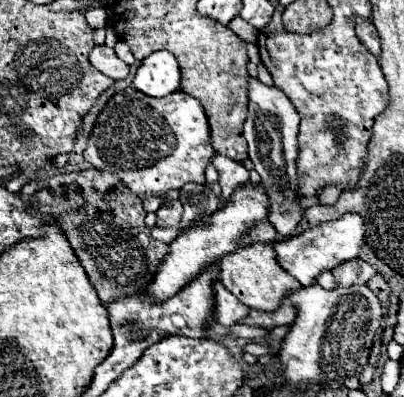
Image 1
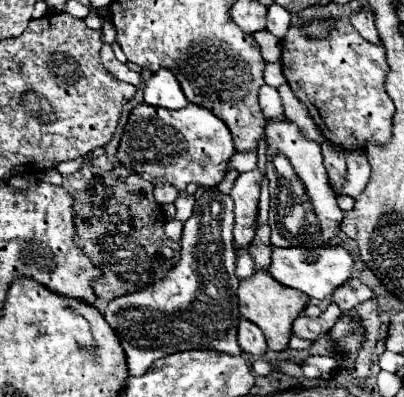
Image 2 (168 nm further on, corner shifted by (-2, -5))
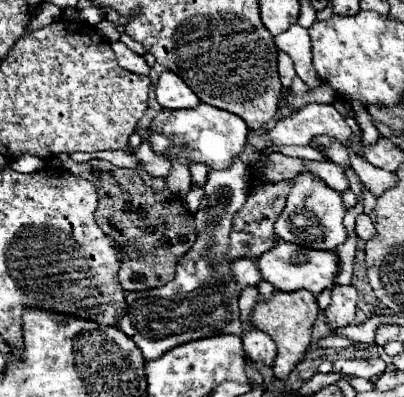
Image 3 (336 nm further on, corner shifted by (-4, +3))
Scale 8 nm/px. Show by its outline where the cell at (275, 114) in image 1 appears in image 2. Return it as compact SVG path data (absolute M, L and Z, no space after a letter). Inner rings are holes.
M286 120L286 122L268 122L266 124L266 134L268 134L268 142L270 142L270 148L268 148L268 180L270 182L272 182L272 178L274 178L274 182L280 180L280 176L272 174L274 172L272 158L276 154L284 154L292 162L292 166L296 170L296 176L302 180L302 184L306 188L306 194L308 194L308 198L312 202L314 216L318 220L318 226L316 224L302 224L302 226L298 226L300 228L298 232L290 232L286 228L286 224L280 224L280 222L286 222L286 210L282 210L282 208L278 210L278 192L270 192L272 202L270 202L270 218L268 218L268 222L270 222L270 230L272 230L272 236L270 236L272 244L274 246L284 246L284 248L288 248L288 246L298 246L298 248L326 246L340 232L338 224L342 224L344 212L340 210L340 206L336 202L336 194L334 194L334 190L328 184L328 176L326 176L326 170L324 170L320 146L316 142L304 138L300 128L294 122L290 122L290 120Z

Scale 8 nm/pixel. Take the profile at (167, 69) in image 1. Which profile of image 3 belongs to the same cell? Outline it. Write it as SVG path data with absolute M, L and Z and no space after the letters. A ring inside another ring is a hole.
M170 70L162 72L158 78L156 100L162 108L194 108L200 102L198 96L184 84L184 80Z

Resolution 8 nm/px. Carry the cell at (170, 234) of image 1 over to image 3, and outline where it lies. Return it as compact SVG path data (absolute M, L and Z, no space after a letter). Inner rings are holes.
M192 188L192 190L188 192L188 196L186 196L184 202L186 202L186 208L194 214L194 212L198 210L198 206L200 206L200 200L202 200L202 188L198 188L198 190Z

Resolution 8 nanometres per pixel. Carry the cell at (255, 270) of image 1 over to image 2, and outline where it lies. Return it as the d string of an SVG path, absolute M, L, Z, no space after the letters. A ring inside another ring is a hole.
M264 270L256 272L248 280L242 280L240 288L238 288L238 304L240 304L242 318L246 318L246 320L254 322L258 328L262 328L262 332L268 340L268 348L274 352L282 352L288 348L288 342L292 336L292 322L302 314L302 308L306 308L308 300L310 298L304 292L278 284Z

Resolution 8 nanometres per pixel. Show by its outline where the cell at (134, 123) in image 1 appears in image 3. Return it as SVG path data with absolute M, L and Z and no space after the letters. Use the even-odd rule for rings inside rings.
M200 102L190 110L160 110L150 122L148 144L156 154L166 156L172 164L190 166L194 162L202 162L210 170L222 170L228 168L228 164L232 164L244 150L246 134L248 126L240 116Z

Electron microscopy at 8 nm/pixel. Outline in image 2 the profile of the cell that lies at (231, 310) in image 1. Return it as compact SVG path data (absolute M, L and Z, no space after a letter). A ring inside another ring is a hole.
M244 318L238 324L238 344L244 352L254 354L254 356L262 356L268 350L262 330Z

